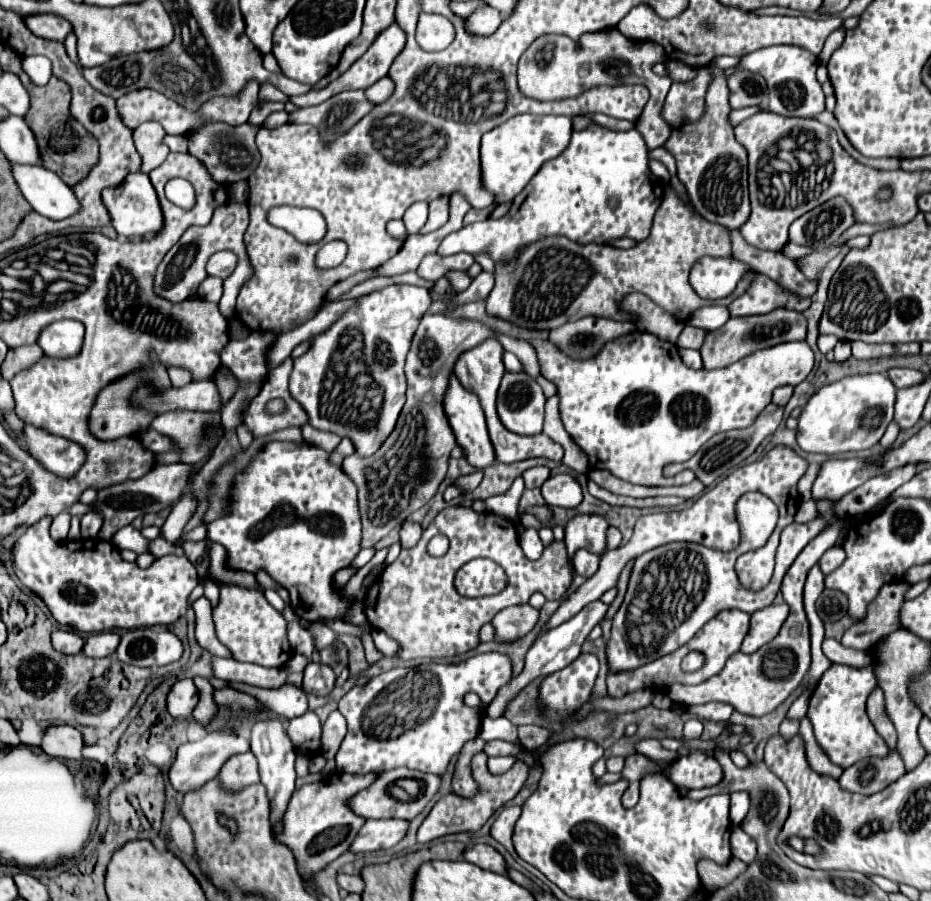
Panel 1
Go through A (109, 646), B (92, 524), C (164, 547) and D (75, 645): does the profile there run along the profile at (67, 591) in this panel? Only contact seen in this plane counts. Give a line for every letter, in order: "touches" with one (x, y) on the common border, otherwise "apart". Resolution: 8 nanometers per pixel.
A: touches (105, 631)
B: touches (89, 538)
C: touches (170, 554)
D: touches (69, 629)

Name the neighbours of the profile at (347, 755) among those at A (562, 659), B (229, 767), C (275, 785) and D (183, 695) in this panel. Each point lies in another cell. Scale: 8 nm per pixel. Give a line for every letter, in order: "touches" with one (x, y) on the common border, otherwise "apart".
A: touches (495, 695)
B: apart
C: apart
D: apart

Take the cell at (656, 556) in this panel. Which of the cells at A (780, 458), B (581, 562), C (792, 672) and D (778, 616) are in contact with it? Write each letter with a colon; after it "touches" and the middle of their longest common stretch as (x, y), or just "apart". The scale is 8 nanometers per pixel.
A: touches (740, 529)
B: apart
C: touches (797, 556)
D: touches (761, 608)

